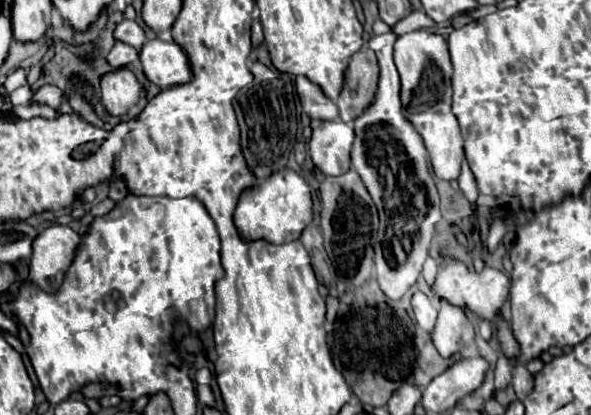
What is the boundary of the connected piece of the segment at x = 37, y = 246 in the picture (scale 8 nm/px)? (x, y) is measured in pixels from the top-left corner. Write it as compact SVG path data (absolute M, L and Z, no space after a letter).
M54 224L44 228L32 242L32 260L30 260L30 280L38 286L48 286L52 278L52 288L58 288L64 272L72 264L80 234L70 226Z

